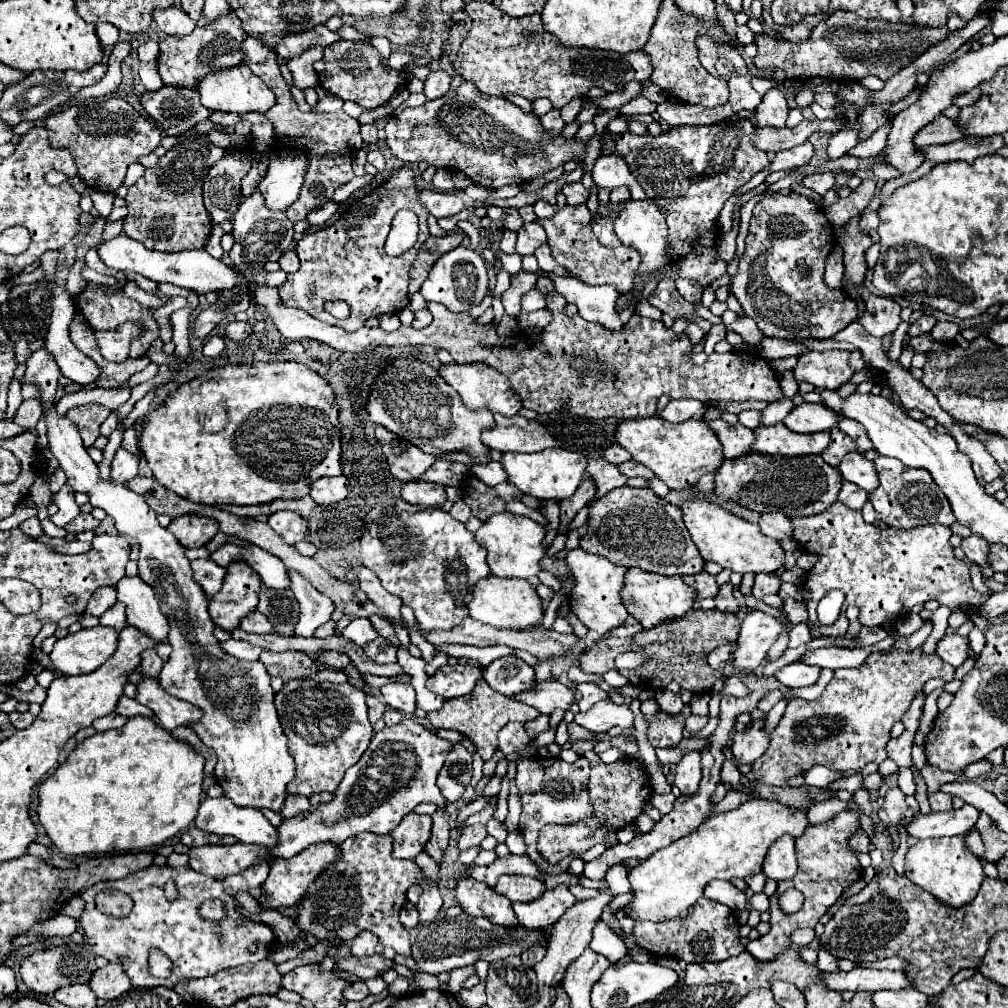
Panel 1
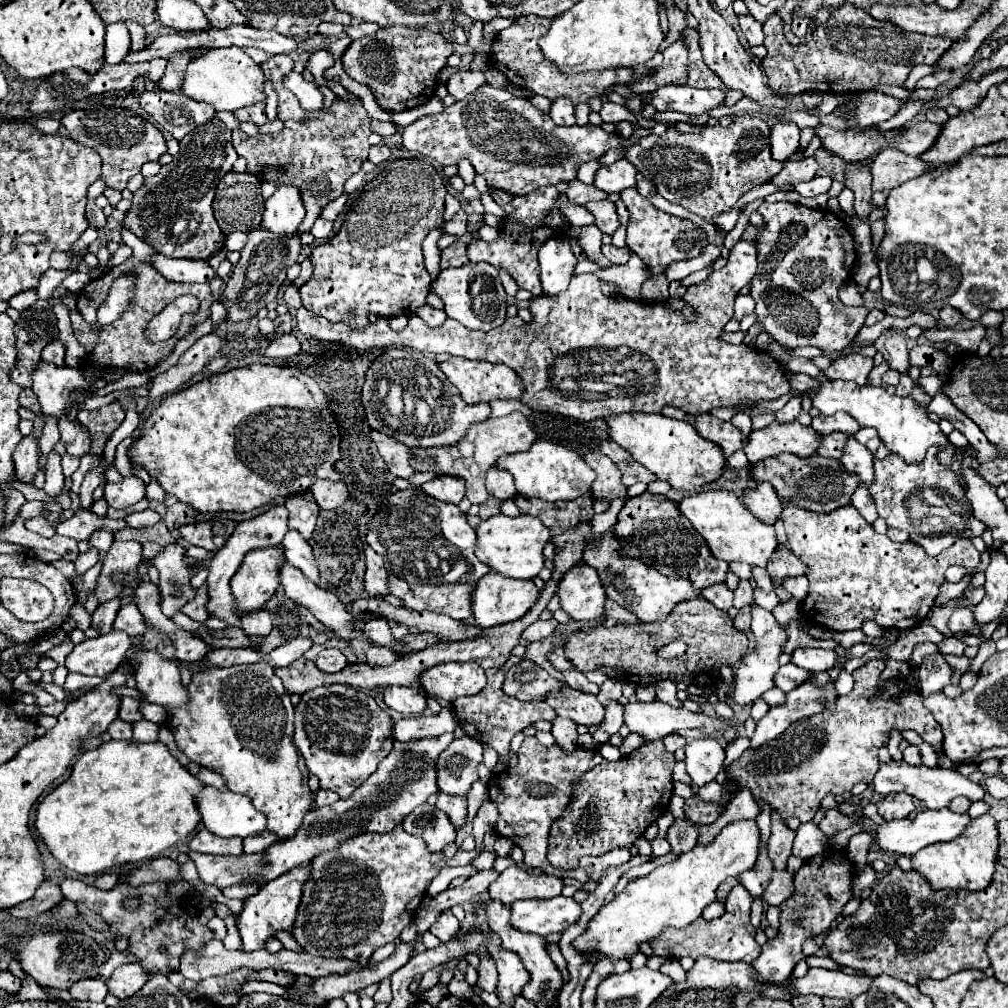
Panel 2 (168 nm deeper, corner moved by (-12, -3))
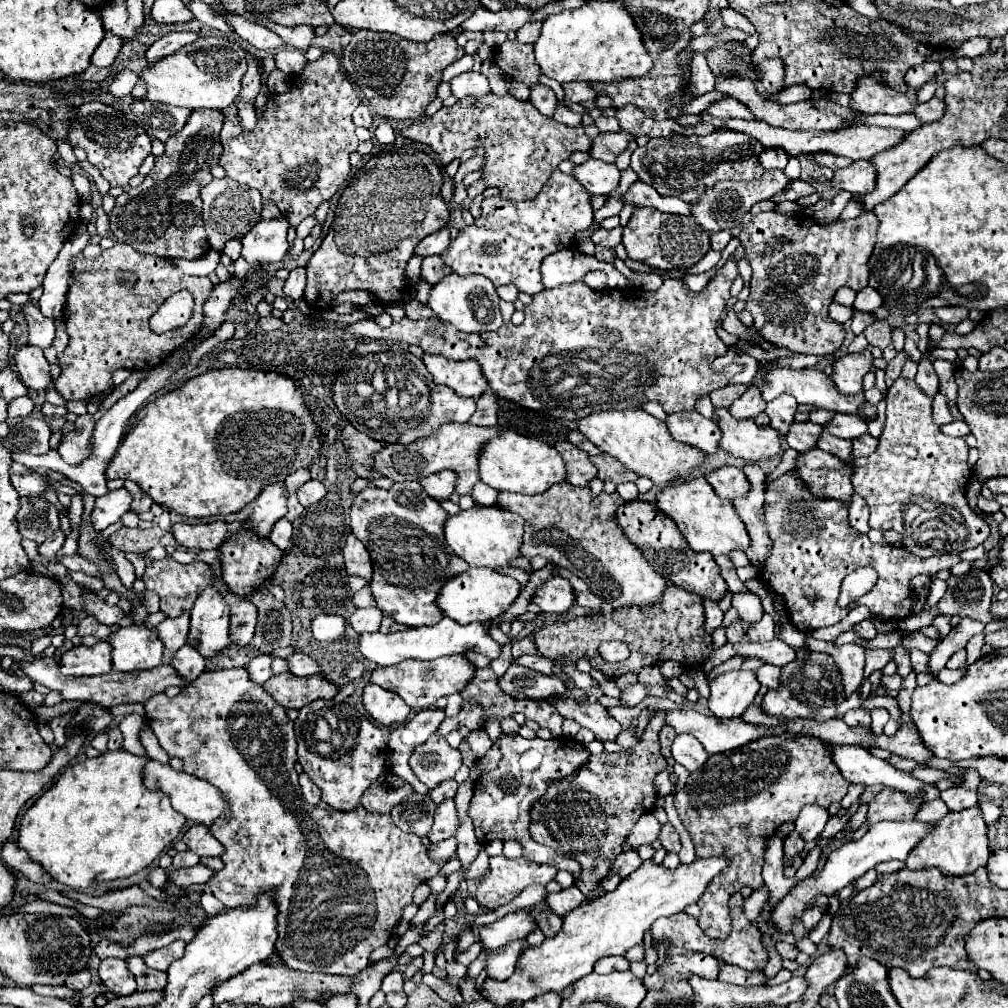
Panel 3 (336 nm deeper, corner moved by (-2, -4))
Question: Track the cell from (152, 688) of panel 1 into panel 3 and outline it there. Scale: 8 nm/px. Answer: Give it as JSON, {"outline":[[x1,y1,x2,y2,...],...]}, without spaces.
{"outline":[[143,626,119,628,109,636,113,648,113,668,119,672,133,672,141,668,153,668,161,664,163,642,157,632,143,630]]}

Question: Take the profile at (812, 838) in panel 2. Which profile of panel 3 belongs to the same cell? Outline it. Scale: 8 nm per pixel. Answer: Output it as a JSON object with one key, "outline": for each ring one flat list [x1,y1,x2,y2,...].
{"outline":[[807,804,807,806,803,806,803,810,795,822,795,830,803,834,805,842,813,842,823,832,829,818,831,818,831,814,825,806]]}

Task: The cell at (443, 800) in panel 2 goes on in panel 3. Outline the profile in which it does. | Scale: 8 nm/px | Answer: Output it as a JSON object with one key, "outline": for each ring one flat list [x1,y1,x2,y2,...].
{"outline":[[451,778,449,782,441,782,439,786,431,788,431,790,429,790,429,796,431,796,431,800,433,800,435,804,441,804,443,800,453,798,455,792,457,792,457,782]]}

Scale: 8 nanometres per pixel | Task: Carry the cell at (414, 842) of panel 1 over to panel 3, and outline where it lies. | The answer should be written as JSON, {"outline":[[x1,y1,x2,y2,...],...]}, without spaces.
{"outline":[[413,792,411,798,403,798,403,802,391,810,391,818,403,832,413,832,423,838,431,830,435,808,437,804,431,802,429,794]]}

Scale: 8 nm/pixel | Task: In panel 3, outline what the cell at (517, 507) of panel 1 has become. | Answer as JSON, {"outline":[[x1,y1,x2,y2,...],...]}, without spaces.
{"outline":[[443,424,439,430,429,434,427,438,419,438,407,446,403,444,383,444,383,450,373,456,373,468,381,472,385,478,393,482,403,480,421,480,429,474,435,474,439,470,453,470,459,474,459,494,471,494,471,488,475,482,479,482,477,474,477,458,479,450,483,448,483,442,487,438,493,438,499,434,499,426,483,428,473,424]]}

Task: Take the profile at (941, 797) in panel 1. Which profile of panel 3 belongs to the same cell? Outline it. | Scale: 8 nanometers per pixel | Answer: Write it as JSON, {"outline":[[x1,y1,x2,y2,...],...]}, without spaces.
{"outline":[[953,786,953,788,945,790,945,792,941,792,941,800,947,804,947,808,951,812,959,812,963,808,969,808,969,806,977,804,977,792]]}

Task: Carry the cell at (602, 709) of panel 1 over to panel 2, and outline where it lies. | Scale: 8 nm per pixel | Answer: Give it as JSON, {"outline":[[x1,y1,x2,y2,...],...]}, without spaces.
{"outline":[[655,699,653,703,641,703,641,701,625,703,623,705,623,719,625,719,625,725,629,727,629,731,639,733,645,741,659,741,671,733,679,733,685,739,695,739,697,735,715,735,715,737,723,737,727,743,731,743,737,737,735,731,721,719,713,719,703,713,691,713,687,709,673,709,671,705,661,703,659,699]]}

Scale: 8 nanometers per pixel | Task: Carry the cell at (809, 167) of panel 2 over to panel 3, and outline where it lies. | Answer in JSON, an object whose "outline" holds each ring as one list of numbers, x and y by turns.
{"outline":[[767,170,759,180,749,180,749,182,735,182,735,180,723,180,715,182,703,192,703,198,695,204,689,206,691,216,709,232,721,232,721,230,731,230,733,226,741,224,743,216,753,208,753,204,771,198,773,194,785,190,785,186,791,180,785,176,783,170]]}

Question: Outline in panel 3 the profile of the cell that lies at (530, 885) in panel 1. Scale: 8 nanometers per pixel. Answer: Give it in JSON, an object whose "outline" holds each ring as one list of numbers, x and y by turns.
{"outline":[[493,856,489,859,489,878,479,882,475,898,481,906,495,910,501,904,513,900,529,884,547,884,555,878,555,866,543,866,527,862,525,858,509,860,505,856]]}

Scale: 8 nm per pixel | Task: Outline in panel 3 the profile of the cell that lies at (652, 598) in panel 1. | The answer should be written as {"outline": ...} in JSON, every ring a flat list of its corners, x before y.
{"outline":[[569,482,555,484,537,496,499,492,497,498,499,508,517,512,525,520,521,556,545,556,549,562,581,578,595,596,611,602,613,608,653,604,661,598,667,582,645,562,643,552,627,540,615,522,615,512,621,504,625,504,625,500,617,492,593,496,589,488,577,488]]}

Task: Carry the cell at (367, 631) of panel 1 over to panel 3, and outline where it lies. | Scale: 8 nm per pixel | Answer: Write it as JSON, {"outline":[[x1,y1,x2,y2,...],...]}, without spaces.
{"outline":[[357,608,351,618,349,624,355,628,355,632,365,634,365,632,377,632,379,624,381,624,381,610,379,608]]}

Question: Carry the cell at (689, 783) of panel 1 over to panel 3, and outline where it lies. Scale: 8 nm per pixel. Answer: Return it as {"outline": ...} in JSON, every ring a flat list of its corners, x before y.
{"outline":[[679,734,671,744,671,752,675,762,685,766,689,772,701,768,707,760,707,752,703,750,701,742,697,742,691,734]]}

